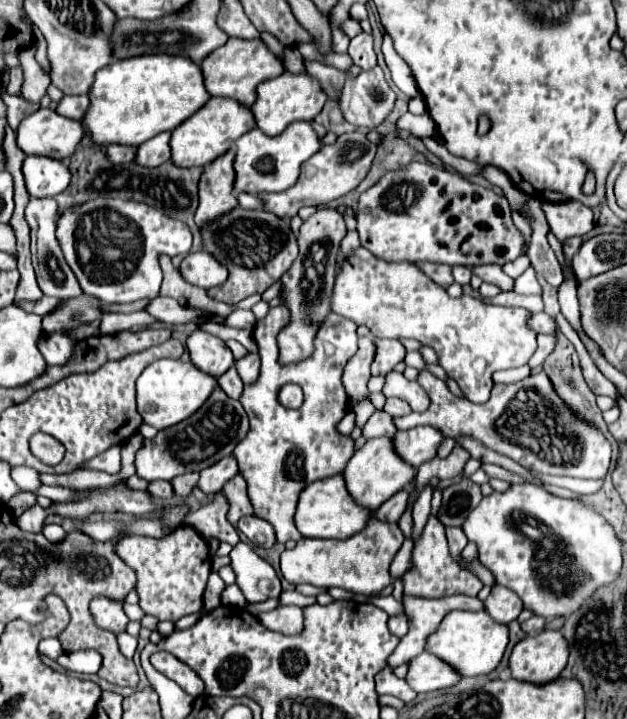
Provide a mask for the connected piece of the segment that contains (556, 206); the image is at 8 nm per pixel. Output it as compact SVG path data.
M578 201L542 203L542 209L546 213L550 231L556 235L561 244L574 235L586 235L588 231L594 229L592 209L580 205Z

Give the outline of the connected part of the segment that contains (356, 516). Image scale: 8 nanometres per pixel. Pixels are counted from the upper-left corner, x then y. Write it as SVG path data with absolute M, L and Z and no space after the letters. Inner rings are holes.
M334 475L330 479L318 479L318 483L310 483L306 491L298 497L298 507L294 513L294 525L302 537L312 539L348 539L358 533L370 517L368 509L362 509L352 501L344 487L342 475Z

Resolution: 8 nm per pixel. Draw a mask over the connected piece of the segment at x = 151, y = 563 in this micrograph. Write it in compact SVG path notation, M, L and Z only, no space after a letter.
M182 525L162 539L124 537L116 545L116 553L136 571L136 591L146 615L154 615L160 621L178 621L184 615L202 611L202 595L210 575L210 549L194 527Z

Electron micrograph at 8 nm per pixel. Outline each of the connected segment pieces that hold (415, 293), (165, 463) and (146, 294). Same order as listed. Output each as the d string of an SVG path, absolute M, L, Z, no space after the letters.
M358 247L352 257L342 261L342 271L336 277L332 291L332 309L342 317L354 319L354 323L358 325L366 325L374 337L388 337L388 339L406 337L432 347L438 355L440 367L446 371L448 377L452 377L460 385L464 397L472 403L486 403L490 399L494 371L526 365L536 351L536 331L528 327L530 311L522 307L486 305L466 295L452 299L416 265L382 261L364 247Z
M220 385L214 387L212 395L206 403L188 419L178 423L176 427L168 427L166 431L158 431L154 439L146 439L144 447L136 453L136 471L140 477L148 481L166 479L170 481L176 475L184 475L188 471L202 471L226 455L232 455L234 447L248 433L248 415L240 401L230 399Z
M102 197L64 211L56 235L82 291L102 303L132 303L158 297L162 283L158 255L186 255L192 245L188 225L166 217L162 211L138 201Z

